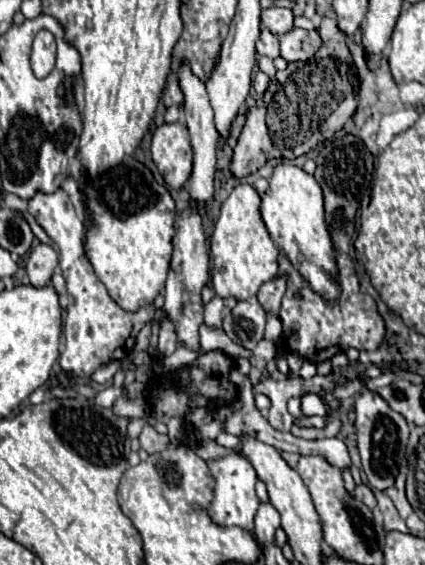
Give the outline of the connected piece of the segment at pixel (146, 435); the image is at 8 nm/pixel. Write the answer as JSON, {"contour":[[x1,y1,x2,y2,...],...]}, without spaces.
{"contour":[[147,423,139,435,139,443,141,447,151,455,151,453,159,453,169,445,169,437,161,435,155,431,155,427,151,423]]}

